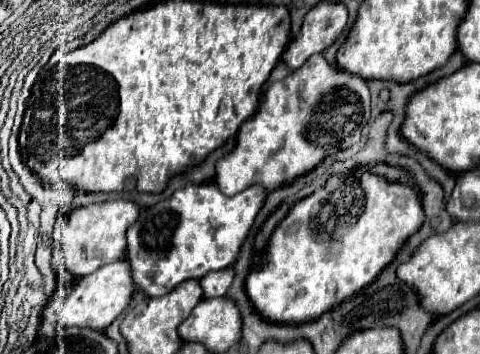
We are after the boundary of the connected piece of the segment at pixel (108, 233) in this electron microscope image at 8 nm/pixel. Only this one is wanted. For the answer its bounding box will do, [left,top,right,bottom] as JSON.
[53,200,139,278]

